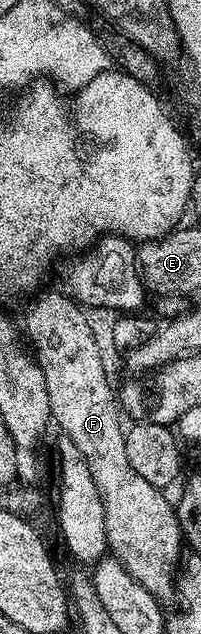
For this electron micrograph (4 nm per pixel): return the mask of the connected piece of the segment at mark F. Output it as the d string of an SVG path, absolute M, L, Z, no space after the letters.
M39 290L33 296L35 299L27 305L26 316L20 323L44 373L51 420L55 424L58 422L61 434L70 439L72 445L76 445L76 449L80 449L88 465L88 473L100 493L100 501L104 507L106 546L109 554L118 559L120 565L128 569L128 573L132 573L132 577L136 577L136 581L140 581L144 589L148 589L148 593L155 595L159 601L165 600L165 595L175 594L176 576L179 574L180 560L184 555L184 540L175 504L171 500L169 503L159 488L148 485L148 481L144 481L144 477L140 477L140 473L136 473L136 469L128 465L126 431L118 420L120 407L116 402L116 391L115 388L114 391L110 388L110 383L106 380L106 363L102 360L102 347L94 336L93 325L86 320L87 312L74 300L62 294L61 290L41 291Z

